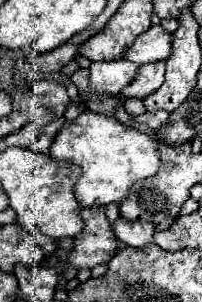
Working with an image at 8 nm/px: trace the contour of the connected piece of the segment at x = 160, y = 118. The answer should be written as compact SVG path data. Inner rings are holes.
M158 111L158 113L144 113L144 115L138 115L138 117L134 117L134 121L136 121L136 123L142 123L142 125L154 129L154 131L158 131L162 125L168 123L168 117L170 117L170 113Z

